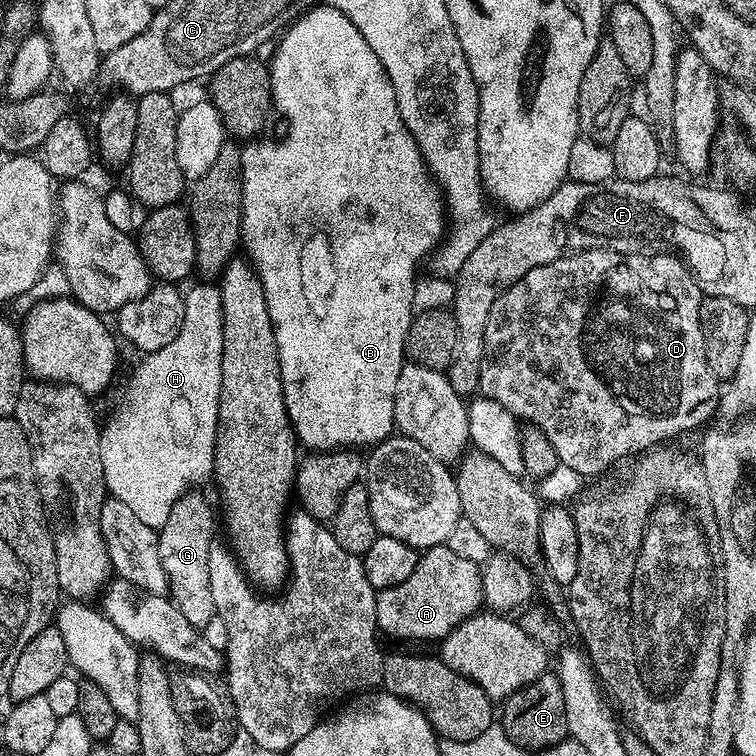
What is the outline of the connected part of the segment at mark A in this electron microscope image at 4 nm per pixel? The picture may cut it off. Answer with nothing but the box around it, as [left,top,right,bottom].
[377,544,485,640]

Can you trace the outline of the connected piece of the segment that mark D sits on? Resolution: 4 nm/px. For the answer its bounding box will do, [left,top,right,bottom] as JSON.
[479,248,718,478]

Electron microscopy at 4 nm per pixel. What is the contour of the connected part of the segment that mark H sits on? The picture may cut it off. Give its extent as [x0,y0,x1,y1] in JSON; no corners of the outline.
[96,282,222,529]

